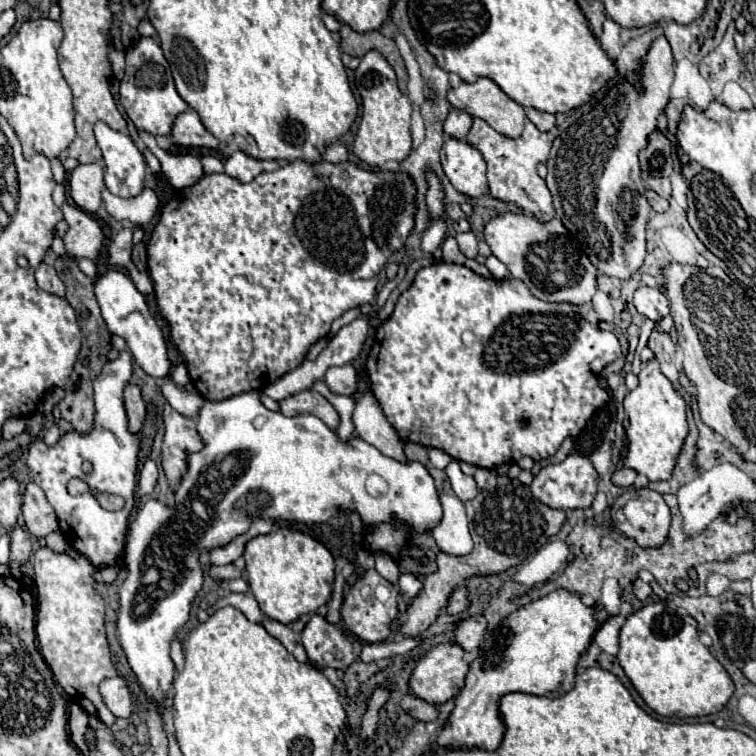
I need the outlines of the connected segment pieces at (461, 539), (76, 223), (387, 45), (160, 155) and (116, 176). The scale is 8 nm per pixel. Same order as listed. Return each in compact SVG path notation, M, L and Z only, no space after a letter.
M439 495L441 507L443 507L443 517L439 525L431 529L431 535L437 543L437 547L453 557L463 557L469 555L473 549L473 539L469 535L467 527L467 517L465 517L465 507L455 495Z
M63 203L61 211L69 225L63 237L67 253L73 257L87 257L91 261L97 261L101 245L103 245L103 231L99 223L93 217L89 217L85 211L81 211L79 207L69 203Z
M347 25L341 27L339 31L339 43L345 53L351 57L363 57L369 49L377 49L383 53L383 57L389 61L389 65L395 69L397 79L399 79L399 89L407 93L407 69L403 63L403 57L395 45L393 39L381 35L379 31L369 31L369 33L357 33L349 29Z
M139 131L139 135L141 135L143 143L147 145L147 149L161 161L163 175L167 177L167 181L175 189L189 187L203 177L203 167L201 167L199 157L195 157L195 155L171 155L155 143L155 137L151 133Z
M97 123L95 125L95 137L97 137L97 143L103 151L103 161L105 161L105 185L107 189L113 193L113 195L119 195L119 197L135 197L143 191L143 183L145 183L145 171L147 171L147 163L145 163L145 157L141 155L141 151L137 149L137 145L133 143L133 139L125 133L119 133L119 131L113 131L109 129L105 123Z

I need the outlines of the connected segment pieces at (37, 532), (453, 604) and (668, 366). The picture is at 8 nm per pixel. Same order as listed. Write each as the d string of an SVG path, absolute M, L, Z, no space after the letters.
M27 483L25 493L23 493L23 519L25 519L25 527L29 529L29 533L39 539L59 529L53 507L45 499L43 489L35 483Z
M459 587L459 589L455 589L455 593L451 595L449 605L445 607L445 611L451 613L451 615L457 615L457 613L463 613L467 607L469 607L469 591L467 591L465 587Z
M653 329L651 337L649 337L649 347L653 349L655 357L659 359L661 371L665 373L665 377L667 377L671 383L677 385L677 375L679 375L677 365L675 365L675 361L677 361L677 347L675 347L673 339L671 339L671 341L667 341L667 339L671 339L669 333L661 333L661 331Z

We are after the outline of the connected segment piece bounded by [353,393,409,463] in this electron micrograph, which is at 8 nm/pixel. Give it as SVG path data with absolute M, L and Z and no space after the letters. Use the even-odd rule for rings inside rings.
M365 393L363 399L357 403L353 411L353 423L357 435L363 441L375 445L383 455L399 463L409 463L403 453L403 441L397 437L395 429L389 425L371 393Z

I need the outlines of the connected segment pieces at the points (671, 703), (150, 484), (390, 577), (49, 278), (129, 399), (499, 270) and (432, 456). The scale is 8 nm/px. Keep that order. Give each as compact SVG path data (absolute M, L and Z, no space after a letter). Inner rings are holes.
M649 603L627 617L617 659L641 699L663 717L703 717L721 711L735 685L725 667L701 643L697 621L663 603Z
M147 459L139 471L139 495L151 495L157 485L157 465Z
M375 553L375 569L389 583L397 583L397 579L399 579L399 565L389 555Z
M41 263L41 265L37 267L37 271L35 271L35 279L37 279L37 285L39 285L43 291L47 291L47 293L51 293L51 295L57 295L57 297L63 297L63 295L65 295L65 285L63 285L63 281L57 277L57 273L55 273L55 269L53 269L51 265Z
M127 385L123 401L125 401L127 419L129 419L129 431L133 435L137 435L141 431L141 425L143 425L143 419L145 419L145 403L141 399L139 387L137 385Z
M487 257L487 261L485 261L485 267L493 273L493 277L495 279L507 279L509 277L509 269L497 259L497 257Z
M429 449L429 461L431 461L433 467L445 469L447 463L451 461L451 457L449 457L445 451L441 451L441 449Z

